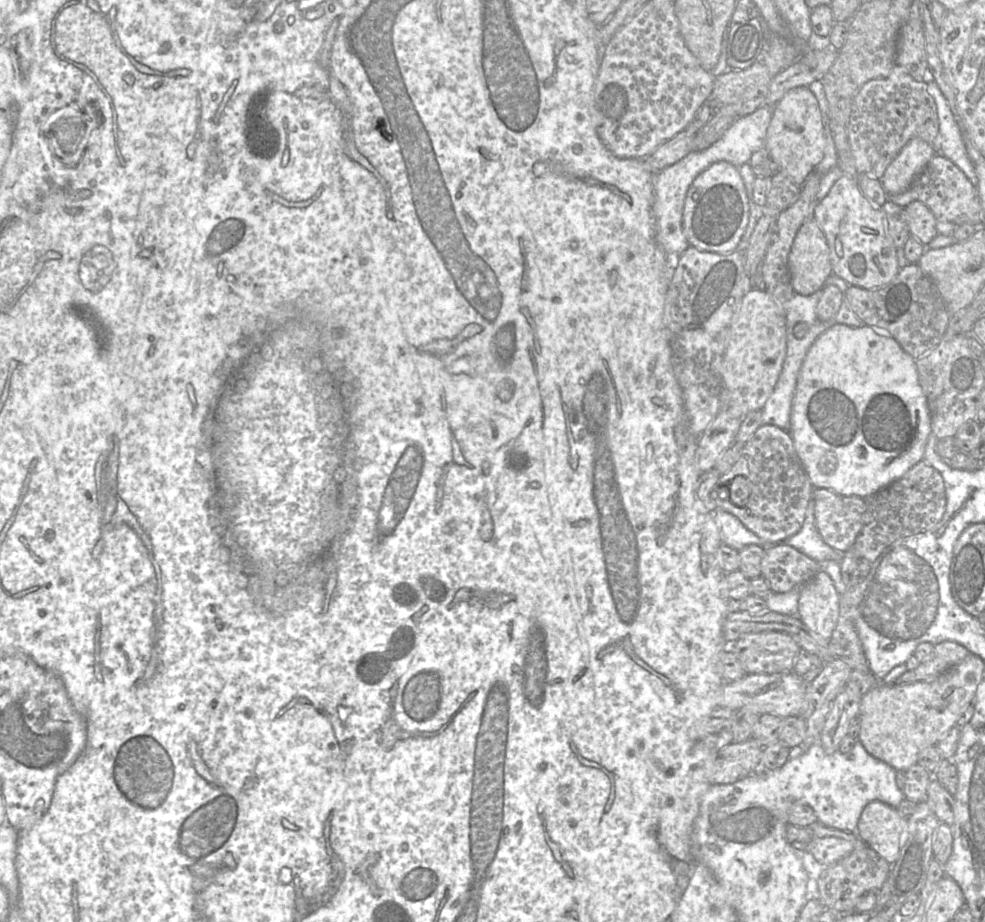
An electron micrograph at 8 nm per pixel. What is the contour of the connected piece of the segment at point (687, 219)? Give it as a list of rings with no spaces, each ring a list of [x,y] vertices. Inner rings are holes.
[[[719,161],[711,164],[691,183],[684,201],[682,227],[690,246],[702,251],[728,254],[737,249],[751,212],[739,167]]]

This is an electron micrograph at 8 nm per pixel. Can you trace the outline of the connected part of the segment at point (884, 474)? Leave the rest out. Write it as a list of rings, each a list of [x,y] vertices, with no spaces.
[[[835,324],[815,340],[807,352],[798,376],[789,430],[795,451],[814,488],[826,488],[842,496],[866,498],[901,478],[912,466],[923,460],[931,425],[927,400],[919,383],[915,361],[895,339],[876,334],[868,325],[849,327]]]

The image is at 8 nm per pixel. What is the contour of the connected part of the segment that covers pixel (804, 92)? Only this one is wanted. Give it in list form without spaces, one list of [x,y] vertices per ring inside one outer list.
[[[797,86],[790,89],[774,105],[764,147],[778,165],[779,171],[786,172],[801,187],[815,171],[824,157],[826,137],[817,98],[808,87]]]

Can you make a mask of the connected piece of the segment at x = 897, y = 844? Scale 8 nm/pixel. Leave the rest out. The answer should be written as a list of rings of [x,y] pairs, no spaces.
[[[879,800],[868,803],[859,818],[857,835],[890,865],[897,860],[907,830],[907,819],[899,814],[897,808]]]

